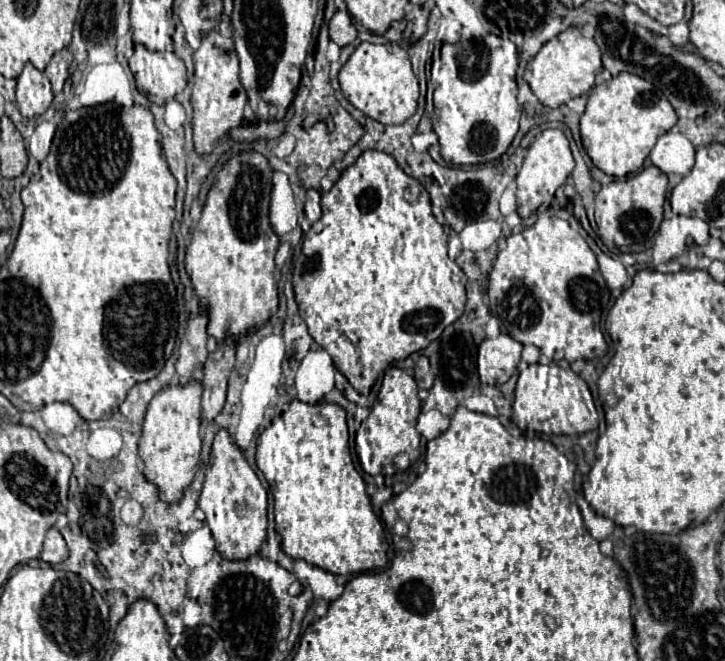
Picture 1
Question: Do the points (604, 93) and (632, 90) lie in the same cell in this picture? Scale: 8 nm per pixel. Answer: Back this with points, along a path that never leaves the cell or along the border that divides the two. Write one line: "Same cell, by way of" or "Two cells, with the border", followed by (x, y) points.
Same cell, by way of (609, 99)

